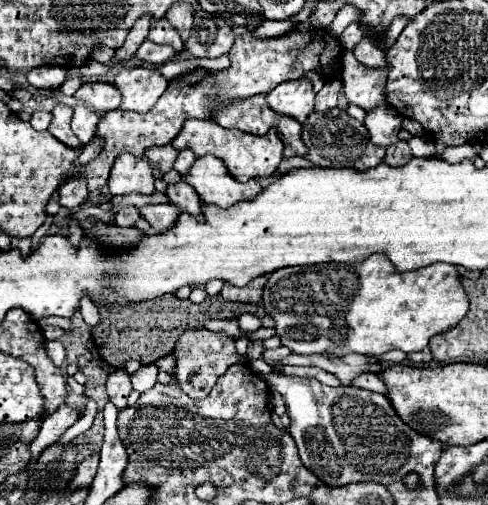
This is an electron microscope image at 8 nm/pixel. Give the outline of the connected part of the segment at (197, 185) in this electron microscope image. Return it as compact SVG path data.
M214 155L196 157L192 169L184 175L184 181L196 189L204 203L218 207L230 207L238 201L250 201L262 191L262 185L256 179L246 183L236 181L228 173L226 165Z

